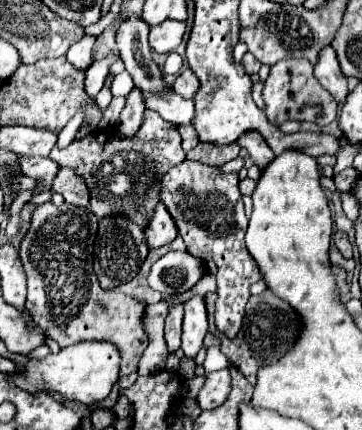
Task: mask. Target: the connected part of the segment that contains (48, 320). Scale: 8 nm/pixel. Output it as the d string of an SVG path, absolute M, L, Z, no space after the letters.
M51 202L39 204L33 212L31 228L21 244L21 262L27 274L27 312L33 314L35 324L53 340L59 342L61 348L77 344L81 340L109 340L115 342L121 350L121 376L137 372L139 360L149 344L147 334L141 328L141 316L145 312L145 304L133 300L131 296L119 292L107 292L99 286L97 276L93 272L93 244L97 236L99 220L89 208L77 208L71 204L53 206Z

